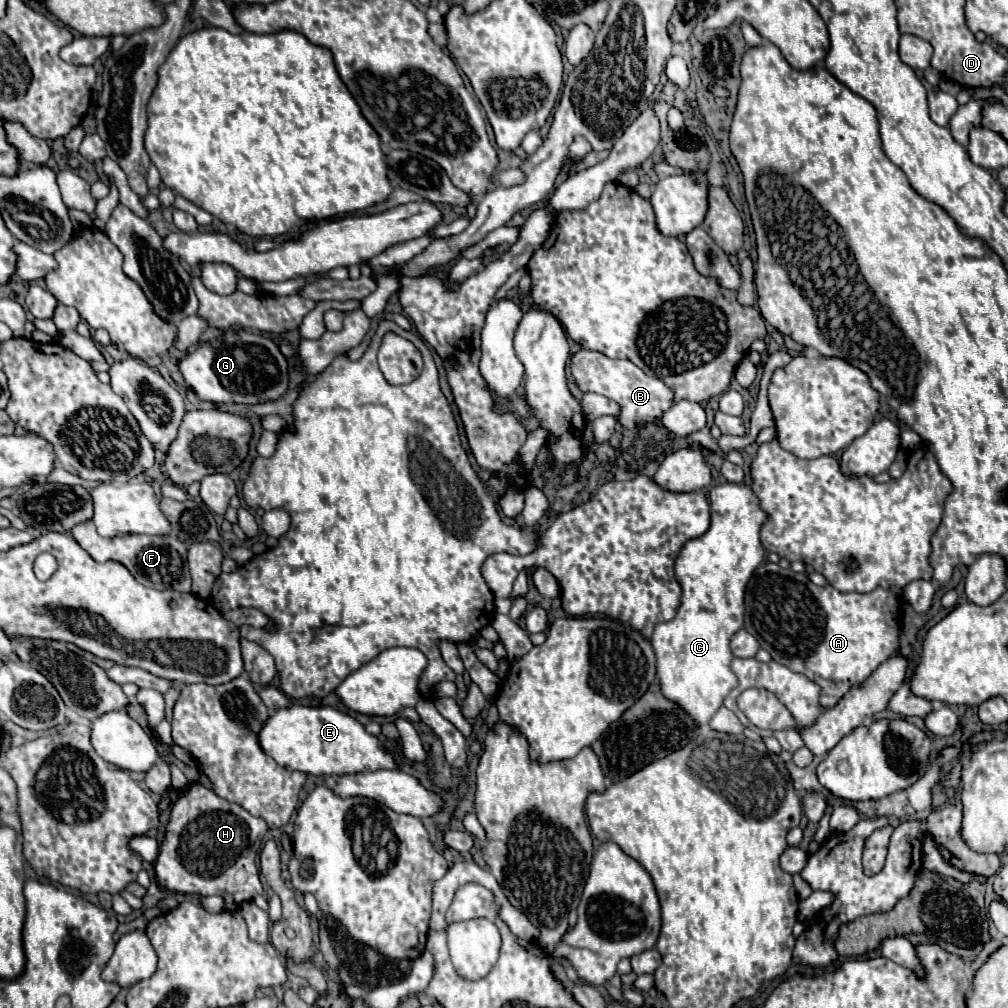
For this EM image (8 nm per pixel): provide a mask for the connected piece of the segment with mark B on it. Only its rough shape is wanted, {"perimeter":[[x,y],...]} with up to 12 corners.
{"perimeter":[[594,350],[570,358],[582,392],[620,404],[634,428],[674,404],[662,380]]}

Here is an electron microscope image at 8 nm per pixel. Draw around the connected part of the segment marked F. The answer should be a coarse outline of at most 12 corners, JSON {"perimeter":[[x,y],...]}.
{"perimeter":[[74,526],[96,562],[120,562],[156,590],[190,592],[186,544],[172,536],[104,538]]}

